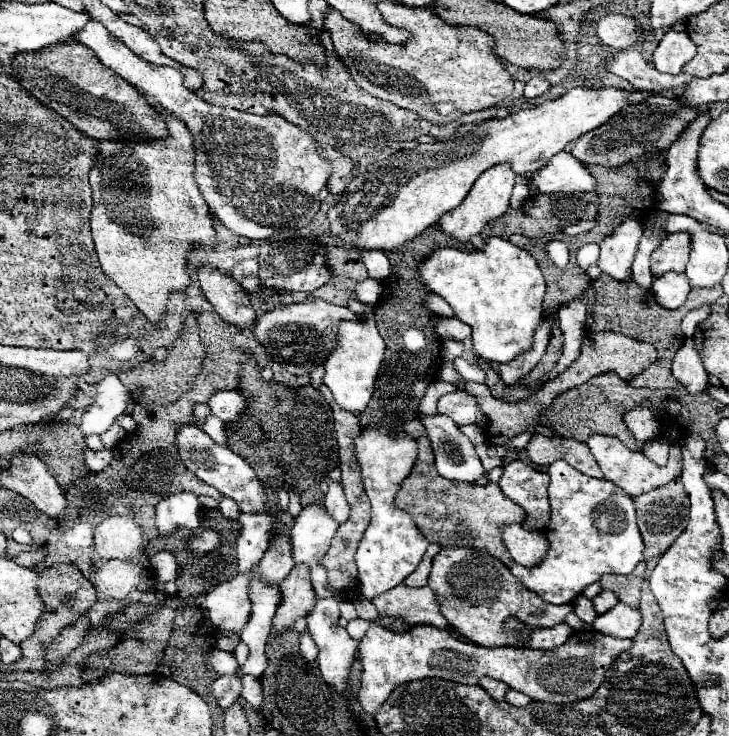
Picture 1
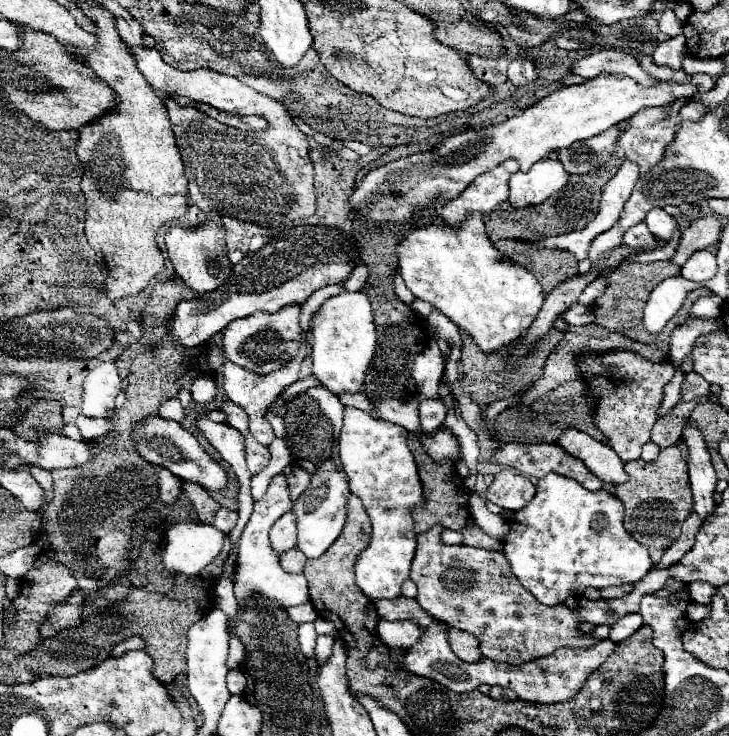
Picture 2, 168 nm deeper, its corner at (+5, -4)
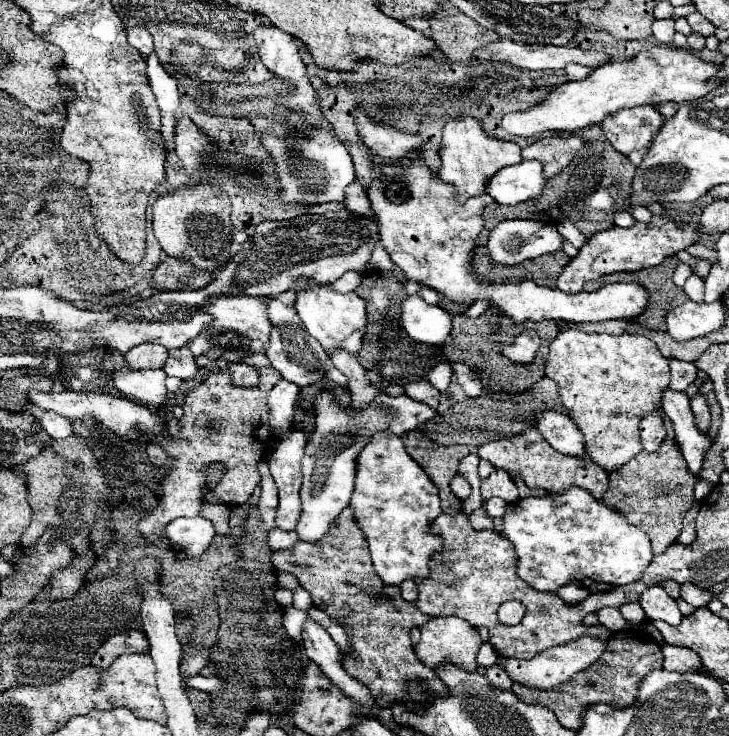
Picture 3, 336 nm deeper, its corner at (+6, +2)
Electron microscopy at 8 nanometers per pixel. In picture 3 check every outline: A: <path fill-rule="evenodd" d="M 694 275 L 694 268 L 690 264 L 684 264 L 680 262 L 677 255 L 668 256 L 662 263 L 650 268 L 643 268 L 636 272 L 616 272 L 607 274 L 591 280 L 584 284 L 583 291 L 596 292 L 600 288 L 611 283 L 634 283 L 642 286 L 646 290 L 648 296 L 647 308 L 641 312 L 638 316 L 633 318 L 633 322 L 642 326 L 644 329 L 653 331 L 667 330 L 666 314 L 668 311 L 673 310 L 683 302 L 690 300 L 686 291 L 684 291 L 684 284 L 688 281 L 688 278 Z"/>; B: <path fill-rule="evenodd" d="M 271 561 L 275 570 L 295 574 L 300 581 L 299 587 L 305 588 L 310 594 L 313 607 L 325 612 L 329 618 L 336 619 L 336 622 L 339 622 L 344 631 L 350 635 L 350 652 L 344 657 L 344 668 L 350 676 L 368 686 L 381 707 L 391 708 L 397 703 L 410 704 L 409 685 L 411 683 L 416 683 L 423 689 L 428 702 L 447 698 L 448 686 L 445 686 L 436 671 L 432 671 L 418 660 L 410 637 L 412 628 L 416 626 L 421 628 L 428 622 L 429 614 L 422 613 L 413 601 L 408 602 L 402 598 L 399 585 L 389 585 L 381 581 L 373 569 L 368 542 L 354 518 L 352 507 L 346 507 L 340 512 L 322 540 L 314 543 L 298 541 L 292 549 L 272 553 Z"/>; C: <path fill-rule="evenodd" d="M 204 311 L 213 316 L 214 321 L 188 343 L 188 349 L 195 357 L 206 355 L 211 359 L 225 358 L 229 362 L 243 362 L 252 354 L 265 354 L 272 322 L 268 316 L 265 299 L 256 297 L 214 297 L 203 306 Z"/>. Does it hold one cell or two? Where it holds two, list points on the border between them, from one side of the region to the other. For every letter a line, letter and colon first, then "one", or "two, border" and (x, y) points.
A: two, border (681, 262), (675, 267), (671, 279), (682, 287)
B: one
C: one

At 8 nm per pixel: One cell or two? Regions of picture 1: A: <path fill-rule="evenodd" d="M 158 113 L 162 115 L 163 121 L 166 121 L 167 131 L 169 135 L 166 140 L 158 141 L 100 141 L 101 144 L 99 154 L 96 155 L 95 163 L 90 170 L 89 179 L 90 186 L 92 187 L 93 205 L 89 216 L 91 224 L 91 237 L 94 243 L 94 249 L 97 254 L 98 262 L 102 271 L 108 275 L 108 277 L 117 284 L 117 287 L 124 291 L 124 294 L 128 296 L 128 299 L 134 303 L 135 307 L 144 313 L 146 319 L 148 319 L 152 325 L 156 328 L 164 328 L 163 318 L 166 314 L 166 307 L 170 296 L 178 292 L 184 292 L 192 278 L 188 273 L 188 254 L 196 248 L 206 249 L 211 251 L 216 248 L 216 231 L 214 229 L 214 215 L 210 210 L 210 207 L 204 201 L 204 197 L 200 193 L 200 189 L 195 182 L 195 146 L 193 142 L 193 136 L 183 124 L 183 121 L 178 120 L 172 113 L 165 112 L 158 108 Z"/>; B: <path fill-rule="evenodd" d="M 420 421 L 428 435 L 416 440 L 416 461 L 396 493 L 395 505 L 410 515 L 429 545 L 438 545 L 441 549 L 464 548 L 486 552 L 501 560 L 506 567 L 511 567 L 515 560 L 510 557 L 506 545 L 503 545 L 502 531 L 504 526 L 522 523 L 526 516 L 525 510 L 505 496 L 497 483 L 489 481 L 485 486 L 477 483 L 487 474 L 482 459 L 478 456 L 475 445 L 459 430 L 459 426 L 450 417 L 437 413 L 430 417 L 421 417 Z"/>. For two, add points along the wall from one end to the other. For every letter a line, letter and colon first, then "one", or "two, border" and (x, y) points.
A: one
B: two, border (427, 436), (434, 457), (434, 468), (441, 475), (456, 481), (476, 483)

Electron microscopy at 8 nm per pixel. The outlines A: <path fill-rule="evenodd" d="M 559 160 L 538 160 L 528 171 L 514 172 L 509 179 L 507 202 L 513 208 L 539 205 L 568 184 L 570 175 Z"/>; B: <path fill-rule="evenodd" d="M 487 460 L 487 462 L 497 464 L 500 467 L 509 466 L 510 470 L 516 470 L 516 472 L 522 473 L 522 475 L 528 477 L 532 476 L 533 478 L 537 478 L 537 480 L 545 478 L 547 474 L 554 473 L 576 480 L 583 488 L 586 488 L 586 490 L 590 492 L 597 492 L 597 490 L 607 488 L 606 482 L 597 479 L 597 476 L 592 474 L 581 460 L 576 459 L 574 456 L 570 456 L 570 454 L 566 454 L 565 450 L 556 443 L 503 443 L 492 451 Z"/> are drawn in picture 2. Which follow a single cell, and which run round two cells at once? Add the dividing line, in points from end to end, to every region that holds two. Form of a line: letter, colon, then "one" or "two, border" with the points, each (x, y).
A: one
B: one

